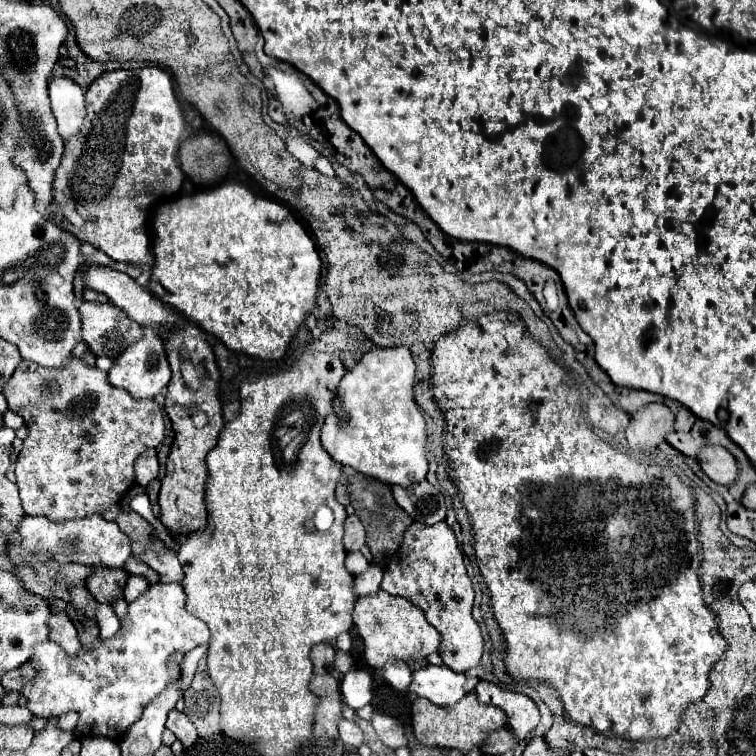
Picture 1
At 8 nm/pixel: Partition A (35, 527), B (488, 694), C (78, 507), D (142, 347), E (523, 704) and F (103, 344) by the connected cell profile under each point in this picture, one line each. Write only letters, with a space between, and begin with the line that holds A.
A
B E
C
D
F

